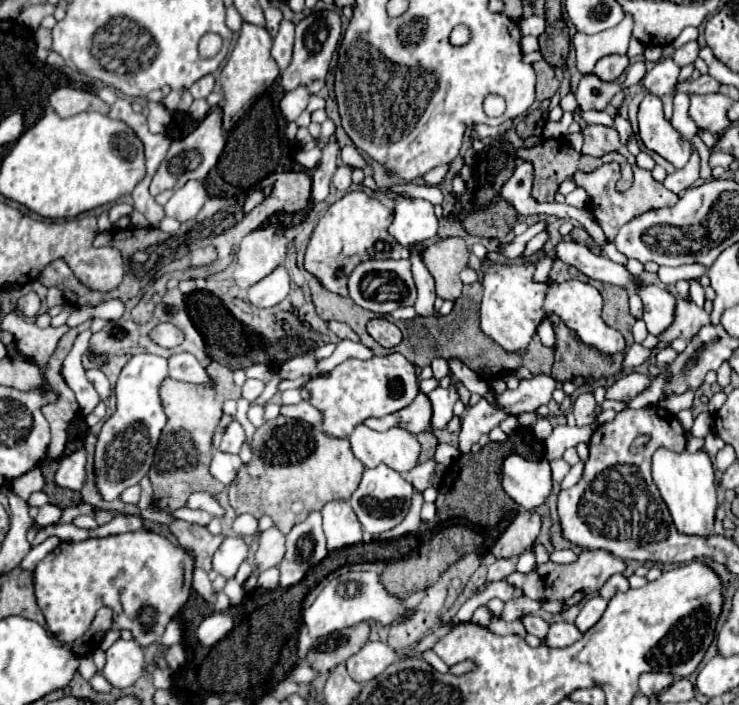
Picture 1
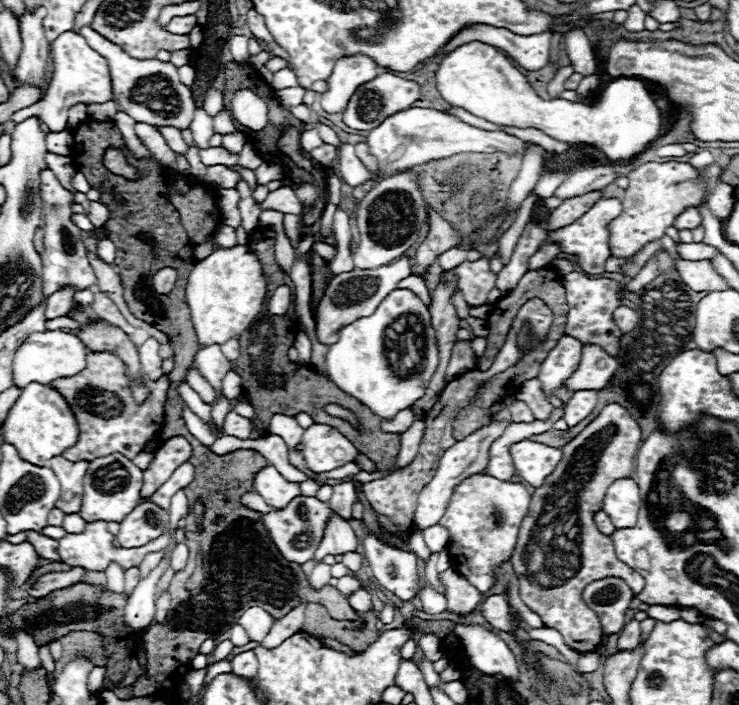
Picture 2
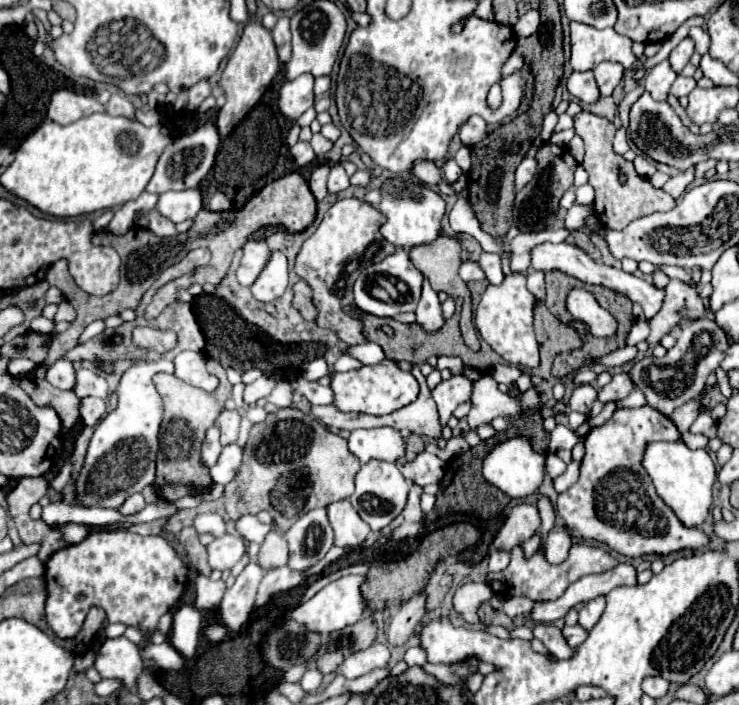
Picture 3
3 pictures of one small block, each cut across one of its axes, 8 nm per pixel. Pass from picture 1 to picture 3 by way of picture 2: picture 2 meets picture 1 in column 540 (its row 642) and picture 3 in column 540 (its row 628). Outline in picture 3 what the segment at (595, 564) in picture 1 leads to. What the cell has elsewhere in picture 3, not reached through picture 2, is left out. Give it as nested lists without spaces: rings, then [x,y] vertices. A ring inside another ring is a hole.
[[[574,544],[572,550],[570,550],[570,556],[564,564],[548,564],[548,560],[542,556],[542,554],[534,554],[530,560],[524,558],[522,554],[522,546],[518,546],[516,550],[510,552],[512,560],[510,560],[510,566],[502,572],[496,572],[496,574],[488,574],[486,582],[492,586],[494,594],[498,594],[500,598],[510,598],[510,596],[528,596],[530,600],[534,602],[544,602],[544,600],[556,600],[560,598],[566,588],[580,580],[582,576],[588,576],[588,574],[600,574],[600,572],[608,572],[612,568],[618,566],[618,560],[606,552],[604,548],[598,548],[598,546],[586,546],[586,544]]]

